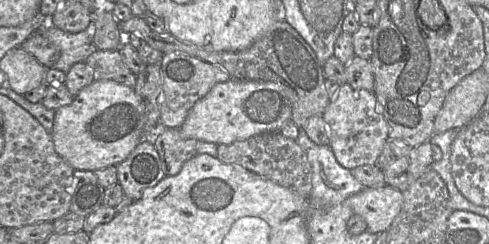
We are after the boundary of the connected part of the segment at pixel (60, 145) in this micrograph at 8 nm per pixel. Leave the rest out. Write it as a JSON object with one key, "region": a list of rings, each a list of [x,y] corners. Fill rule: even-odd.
{"region":[[[94,80],[83,88],[69,105],[55,112],[51,138],[56,152],[74,170],[98,170],[124,161],[144,137],[144,107],[134,88],[113,80]]]}

